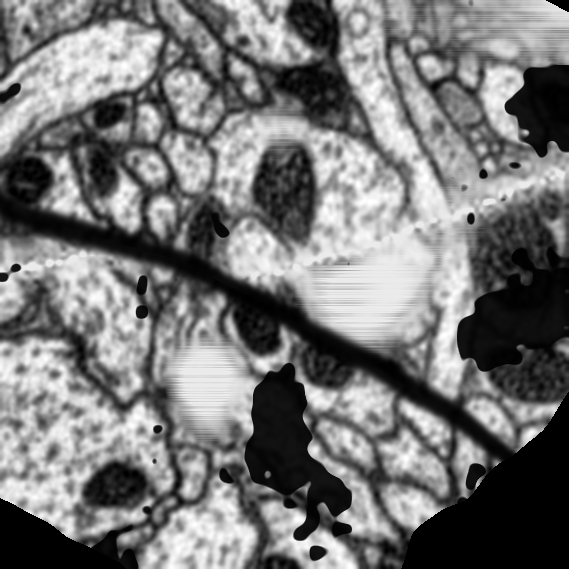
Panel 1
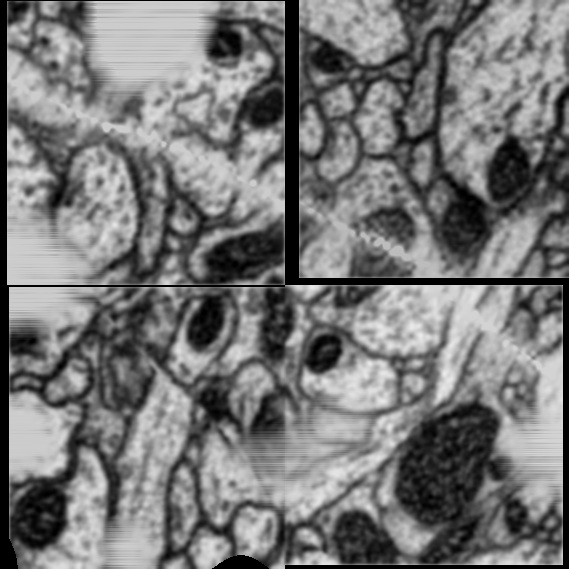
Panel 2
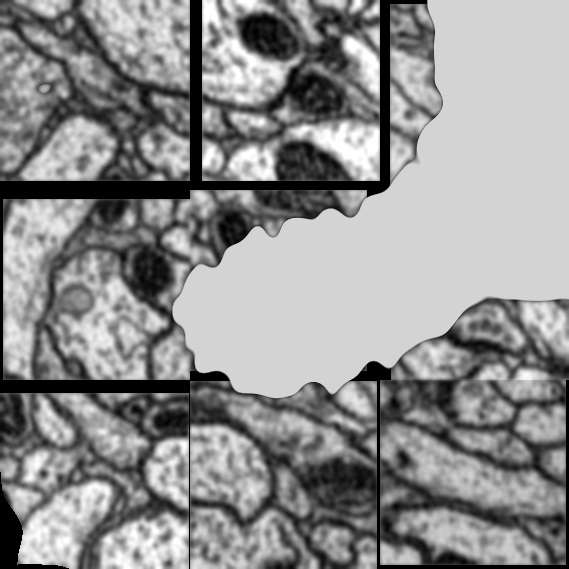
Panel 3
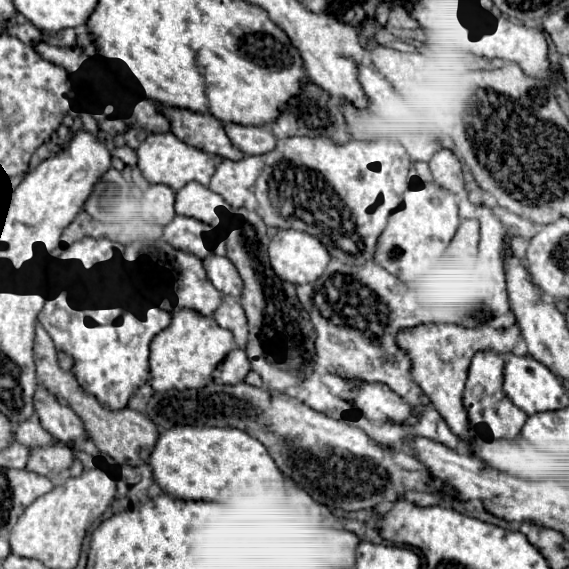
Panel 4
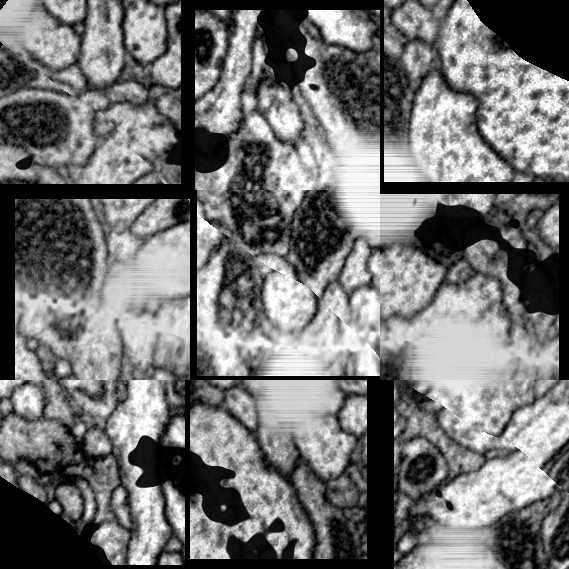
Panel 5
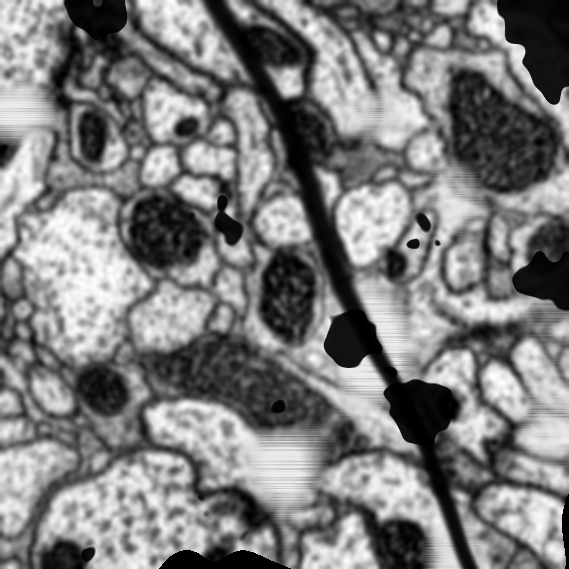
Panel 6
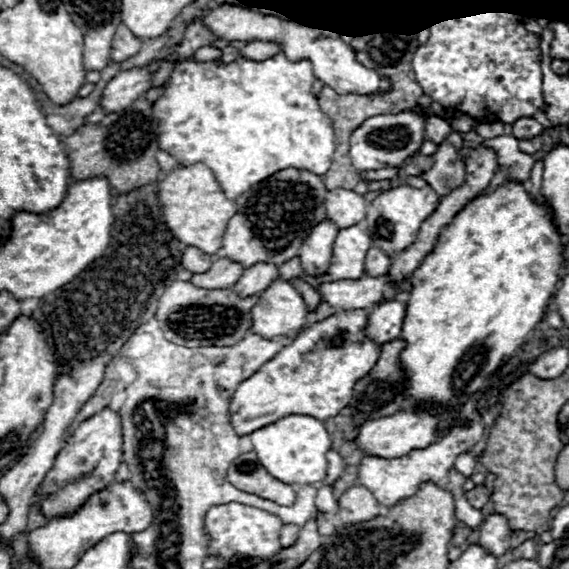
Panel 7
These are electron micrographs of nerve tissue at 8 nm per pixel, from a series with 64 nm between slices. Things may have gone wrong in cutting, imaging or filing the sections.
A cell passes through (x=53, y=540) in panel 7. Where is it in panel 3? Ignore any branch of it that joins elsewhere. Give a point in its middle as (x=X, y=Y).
(x=473, y=400)

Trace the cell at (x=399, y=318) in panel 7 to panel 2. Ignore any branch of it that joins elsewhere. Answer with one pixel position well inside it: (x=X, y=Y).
(x=423, y=159)

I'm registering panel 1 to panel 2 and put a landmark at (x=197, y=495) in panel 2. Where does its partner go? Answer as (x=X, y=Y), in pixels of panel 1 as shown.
(x=359, y=437)

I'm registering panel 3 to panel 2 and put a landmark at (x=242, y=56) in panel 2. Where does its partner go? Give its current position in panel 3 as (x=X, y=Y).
(x=88, y=283)

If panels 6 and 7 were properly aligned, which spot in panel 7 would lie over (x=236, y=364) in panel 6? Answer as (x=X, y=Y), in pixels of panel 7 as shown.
(x=147, y=268)

